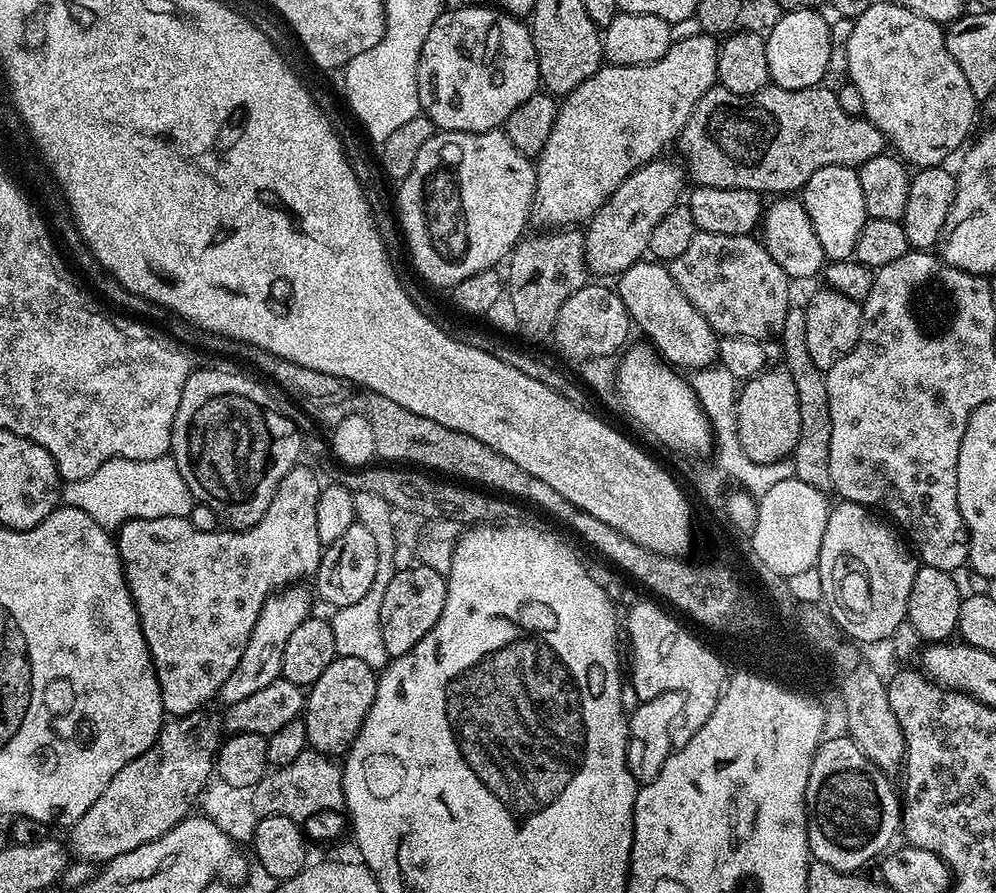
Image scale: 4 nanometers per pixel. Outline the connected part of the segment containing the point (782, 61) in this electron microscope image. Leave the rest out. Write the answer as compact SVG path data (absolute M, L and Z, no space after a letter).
M793 8L785 11L778 26L774 26L767 32L764 45L766 46L768 79L775 87L786 90L802 90L803 88L815 88L823 81L826 74L826 62L830 62L832 30L829 17L824 17L822 13L823 11L815 8Z

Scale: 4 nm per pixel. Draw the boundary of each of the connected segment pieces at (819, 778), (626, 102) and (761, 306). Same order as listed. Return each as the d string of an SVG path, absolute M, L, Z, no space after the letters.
M849 735L831 736L821 740L810 766L810 782L806 782L808 851L812 860L839 872L855 873L863 869L860 868L863 864L875 861L893 843L891 840L900 828L900 804L896 801L895 790L888 785L889 777L864 756Z
M695 34L696 36L688 36L685 40L677 39L668 47L668 52L660 60L655 60L652 64L608 64L599 68L594 75L586 78L586 82L582 82L582 86L574 89L570 95L559 105L557 110L557 118L550 130L550 136L546 140L545 148L542 149L535 161L536 165L536 196L532 200L532 214L530 217L533 225L537 224L540 230L561 230L571 229L573 226L583 225L591 220L592 215L597 212L614 194L614 190L618 190L618 186L622 186L622 182L626 182L626 178L630 178L630 174L634 174L639 168L644 168L661 155L660 152L668 143L675 141L679 137L680 131L686 126L686 122L692 116L694 106L698 102L698 98L702 98L702 94L706 94L706 90L710 90L717 83L716 71L718 70L718 62L720 61L720 44L717 37L707 34Z
M697 230L690 247L670 262L670 271L682 294L690 298L698 314L721 337L741 336L768 342L783 330L790 307L790 278L755 235L731 236Z

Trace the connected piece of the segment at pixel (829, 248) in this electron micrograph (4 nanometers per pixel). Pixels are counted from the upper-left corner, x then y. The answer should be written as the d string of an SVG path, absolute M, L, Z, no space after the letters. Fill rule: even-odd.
M822 166L822 170L814 170L804 183L802 199L806 214L810 214L810 226L814 226L814 234L818 234L818 242L822 242L822 250L829 261L849 260L856 254L856 243L862 226L870 219L866 210L866 198L862 198L862 182L859 171L846 166Z

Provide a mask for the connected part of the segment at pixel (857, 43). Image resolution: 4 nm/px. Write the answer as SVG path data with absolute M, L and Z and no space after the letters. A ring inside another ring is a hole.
M873 2L852 20L850 42L846 42L848 79L858 94L862 94L864 119L878 126L885 141L891 147L892 144L896 147L893 148L895 155L916 170L941 167L945 163L944 159L956 151L959 153L973 135L972 123L976 120L978 97L970 90L966 74L958 70L958 62L950 58L944 34L945 29L941 25L930 18L922 18L922 14L914 10L894 6L891 2Z

